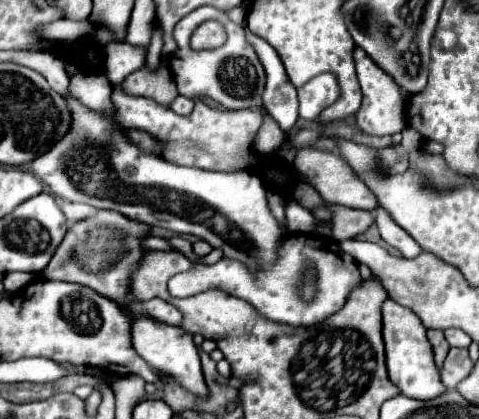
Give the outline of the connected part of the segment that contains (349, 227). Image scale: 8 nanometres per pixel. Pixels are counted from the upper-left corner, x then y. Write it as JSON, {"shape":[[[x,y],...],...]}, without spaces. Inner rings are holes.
{"shape":[[[328,206],[332,210],[332,236],[334,240],[352,240],[364,234],[374,224],[374,214],[368,210],[354,210],[346,206]]]}

